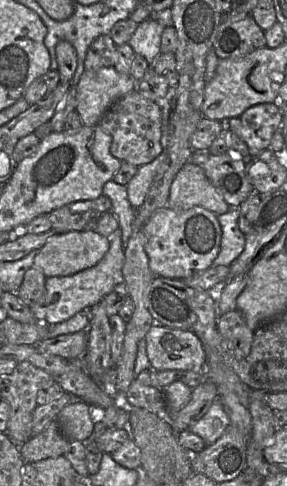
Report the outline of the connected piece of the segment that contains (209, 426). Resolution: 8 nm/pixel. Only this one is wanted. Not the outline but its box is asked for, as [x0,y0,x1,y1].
[188,399,230,446]

